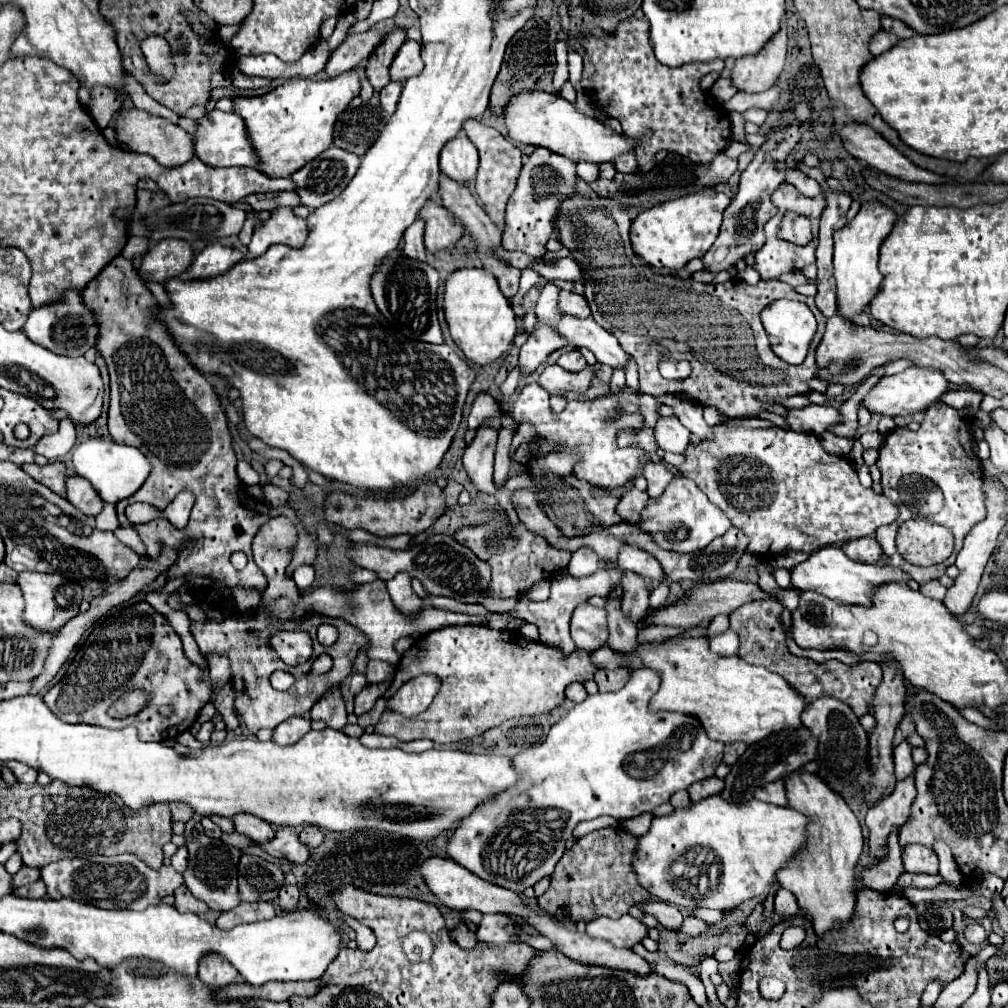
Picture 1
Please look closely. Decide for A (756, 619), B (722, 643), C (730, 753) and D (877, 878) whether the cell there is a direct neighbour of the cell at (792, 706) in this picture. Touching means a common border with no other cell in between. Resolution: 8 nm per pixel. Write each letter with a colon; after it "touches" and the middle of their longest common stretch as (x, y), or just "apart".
A: touches (778, 674)
B: touches (716, 653)
C: touches (737, 742)
D: apart

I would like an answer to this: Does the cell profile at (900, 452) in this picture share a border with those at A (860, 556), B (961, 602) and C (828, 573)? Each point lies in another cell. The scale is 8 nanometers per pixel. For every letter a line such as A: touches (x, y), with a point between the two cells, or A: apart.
A: touches (880, 546)
B: touches (977, 522)
C: touches (897, 567)

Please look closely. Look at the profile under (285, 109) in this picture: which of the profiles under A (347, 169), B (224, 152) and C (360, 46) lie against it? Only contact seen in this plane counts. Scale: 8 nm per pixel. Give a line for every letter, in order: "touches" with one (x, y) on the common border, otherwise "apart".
A: touches (310, 160)
B: touches (249, 136)
C: touches (341, 72)

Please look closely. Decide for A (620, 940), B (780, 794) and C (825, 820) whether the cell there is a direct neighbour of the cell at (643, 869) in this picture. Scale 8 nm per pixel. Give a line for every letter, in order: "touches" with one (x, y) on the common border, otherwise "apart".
A: apart
B: touches (769, 802)
C: touches (805, 842)

